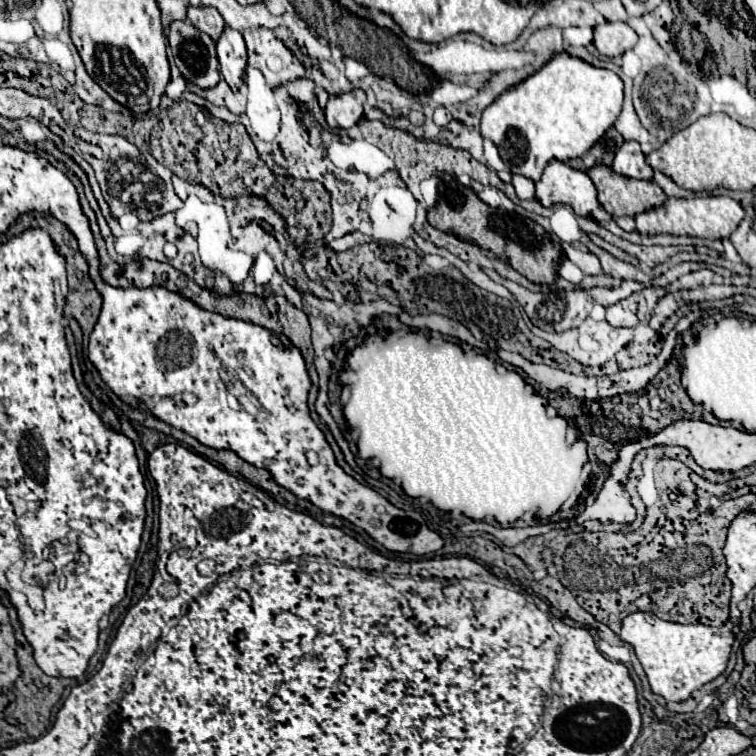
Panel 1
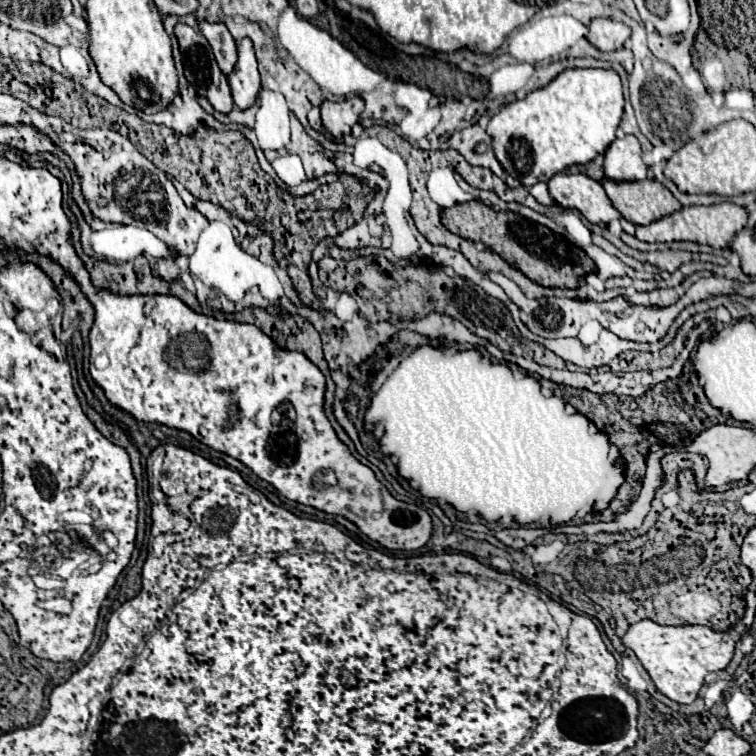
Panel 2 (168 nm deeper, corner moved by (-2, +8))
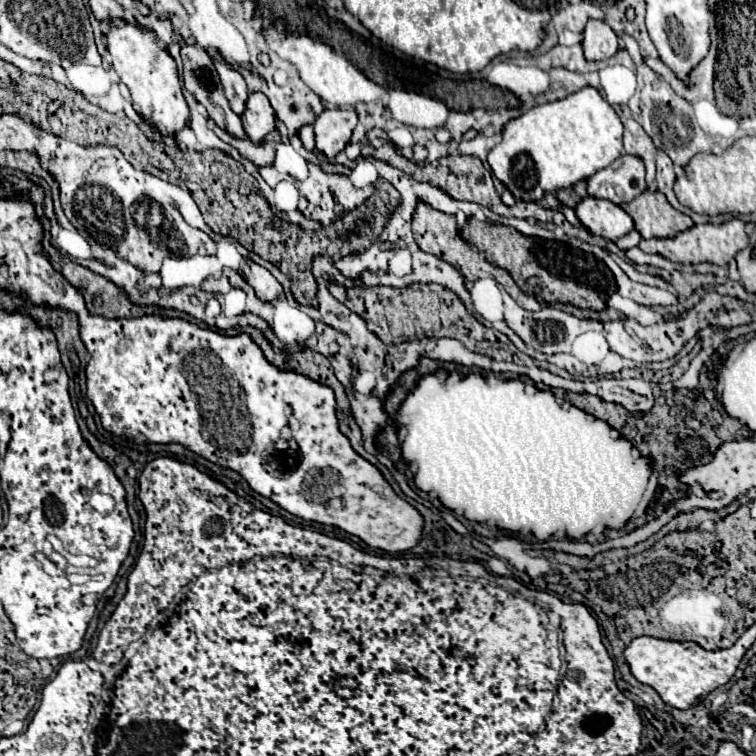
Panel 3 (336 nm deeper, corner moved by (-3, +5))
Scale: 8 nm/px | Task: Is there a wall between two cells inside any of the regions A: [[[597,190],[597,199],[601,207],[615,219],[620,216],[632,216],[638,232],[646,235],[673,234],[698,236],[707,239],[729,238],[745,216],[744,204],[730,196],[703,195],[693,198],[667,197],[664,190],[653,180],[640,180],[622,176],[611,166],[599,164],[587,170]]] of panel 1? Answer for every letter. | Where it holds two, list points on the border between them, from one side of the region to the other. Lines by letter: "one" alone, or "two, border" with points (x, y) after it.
A: two, border (667, 197), (662, 203), (646, 208), (633, 216)

